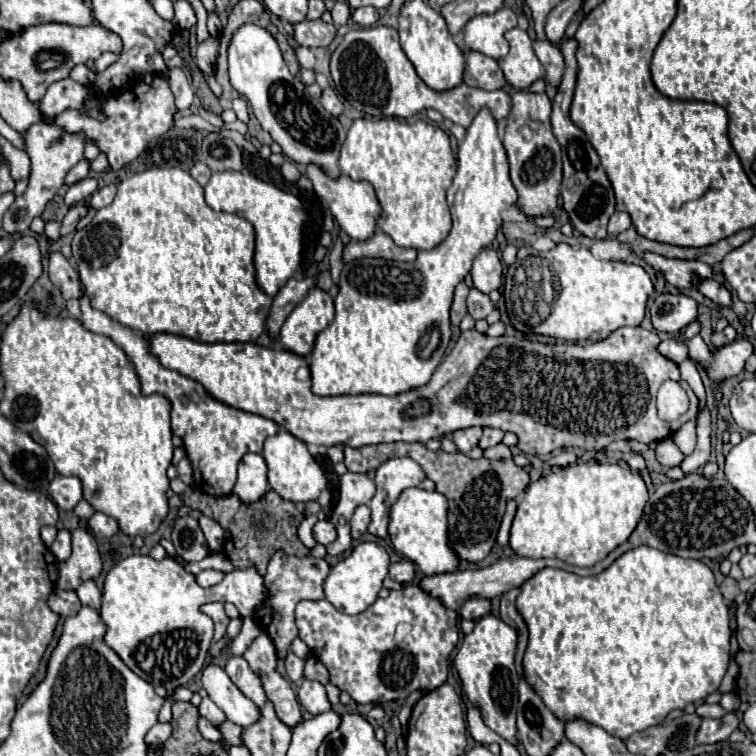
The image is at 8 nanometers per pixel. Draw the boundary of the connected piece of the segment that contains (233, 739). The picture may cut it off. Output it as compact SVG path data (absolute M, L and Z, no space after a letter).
M225 720L225 722L219 726L219 732L223 734L223 740L221 740L219 744L221 744L225 750L229 750L231 746L243 746L241 734L245 732L245 728L241 728L241 726Z

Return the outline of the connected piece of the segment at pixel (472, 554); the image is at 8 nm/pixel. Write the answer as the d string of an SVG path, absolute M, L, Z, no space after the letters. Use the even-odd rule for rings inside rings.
M393 442L393 444L375 444L375 446L363 446L363 448L351 448L341 446L345 454L345 466L349 472L373 472L383 462L397 458L397 456L409 456L413 458L431 478L437 486L437 492L441 492L445 498L449 498L449 546L451 550L467 562L481 562L493 548L497 530L501 524L501 518L505 514L505 504L511 498L519 496L519 490L525 490L529 486L529 474L525 468L519 468L513 464L513 460L471 460L465 454L447 454L443 450L427 450L425 444L413 442Z

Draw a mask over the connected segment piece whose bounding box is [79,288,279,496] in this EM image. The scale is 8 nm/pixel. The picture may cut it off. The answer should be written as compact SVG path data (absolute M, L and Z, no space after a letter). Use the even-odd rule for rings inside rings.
M83 288L79 302L81 302L81 312L83 312L83 318L81 318L83 326L91 332L109 336L111 340L115 340L115 344L119 344L125 350L125 354L129 356L129 360L133 362L133 366L137 370L143 394L145 392L159 392L171 400L171 404L173 404L171 428L173 428L173 434L177 434L183 440L187 458L193 466L193 484L201 492L211 494L211 496L231 494L235 480L237 480L237 466L239 466L241 458L249 452L261 454L265 438L277 434L279 426L269 418L249 414L243 410L235 410L235 408L211 398L199 382L195 382L187 376L181 376L175 370L163 368L159 364L159 360L145 350L145 336L135 334L131 328L125 328L125 326L113 322L103 312L91 308L89 298L85 294L85 288Z

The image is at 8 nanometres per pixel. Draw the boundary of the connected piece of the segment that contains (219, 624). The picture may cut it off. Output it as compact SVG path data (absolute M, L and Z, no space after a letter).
M209 602L209 604L201 606L201 612L207 614L215 622L213 642L219 642L225 636L225 630L227 630L227 624L229 624L229 618L227 618L227 614L223 610L223 604L221 602Z

